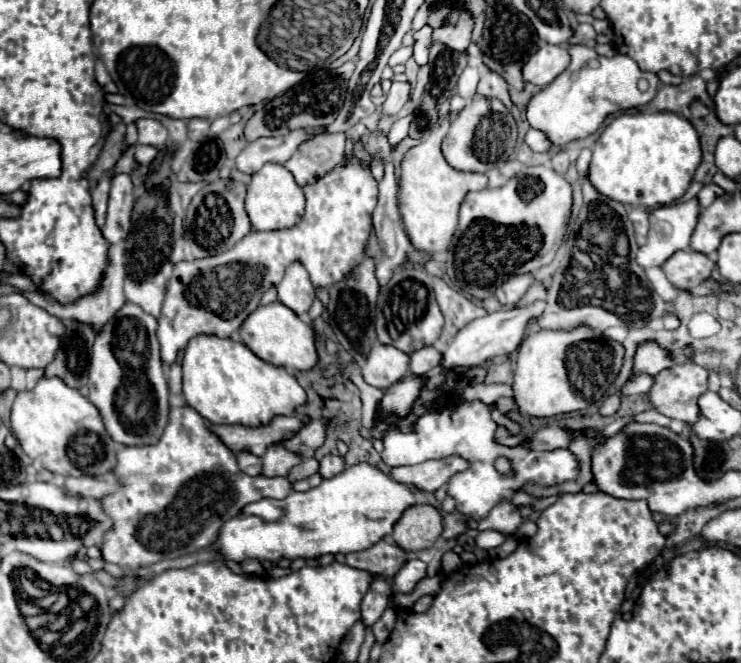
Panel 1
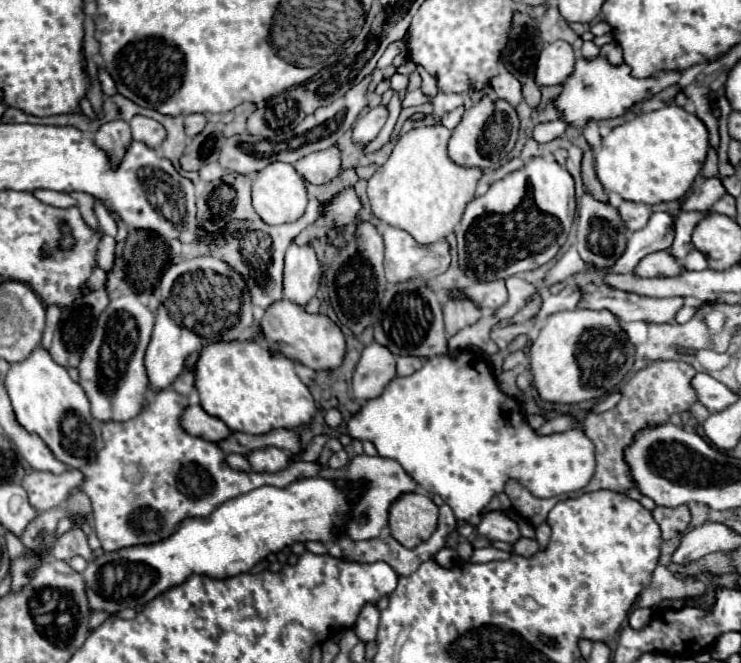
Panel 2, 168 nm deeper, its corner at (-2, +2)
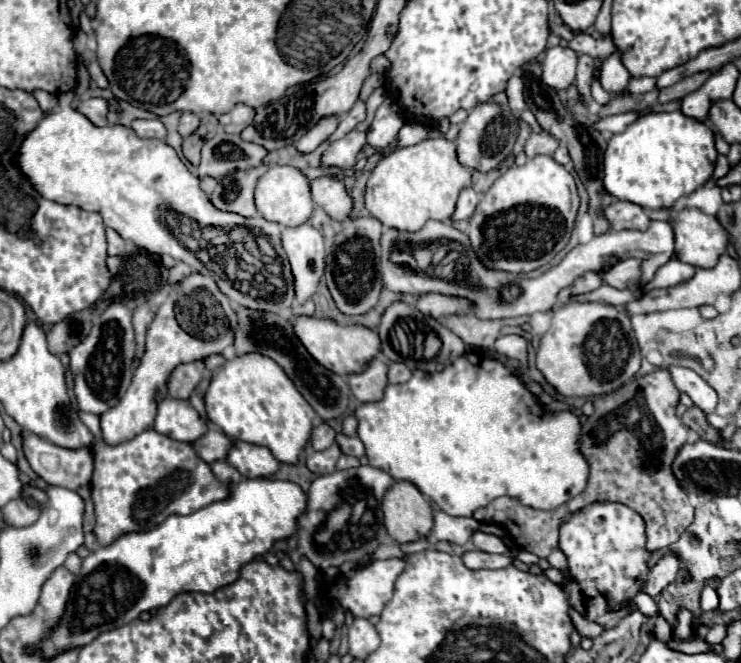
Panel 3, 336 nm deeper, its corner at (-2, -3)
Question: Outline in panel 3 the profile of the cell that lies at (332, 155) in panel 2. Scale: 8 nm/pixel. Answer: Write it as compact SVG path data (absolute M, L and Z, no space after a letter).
M324 175L318 177L310 183L312 187L312 201L322 207L332 219L336 221L346 221L350 211L352 211L352 203L348 203L348 195L344 191L344 185L334 181L332 177Z

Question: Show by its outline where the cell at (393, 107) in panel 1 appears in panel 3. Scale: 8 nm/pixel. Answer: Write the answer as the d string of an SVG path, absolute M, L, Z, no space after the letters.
M350 131L344 139L334 141L328 151L322 155L322 163L326 167L340 167L340 169L348 169L356 163L358 153L364 149L366 145L366 137L368 131Z

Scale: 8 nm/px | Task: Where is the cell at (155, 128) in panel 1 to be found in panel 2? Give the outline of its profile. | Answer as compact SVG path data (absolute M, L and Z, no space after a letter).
M134 116L130 120L130 128L132 128L132 138L148 144L150 148L158 148L166 138L164 126L146 116Z

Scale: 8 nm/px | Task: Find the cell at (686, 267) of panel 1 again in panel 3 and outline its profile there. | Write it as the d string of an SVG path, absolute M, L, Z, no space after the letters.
M626 259L626 261L616 263L610 271L606 271L604 283L616 289L626 289L626 287L634 287L636 283L640 283L640 277L642 277L642 261Z

